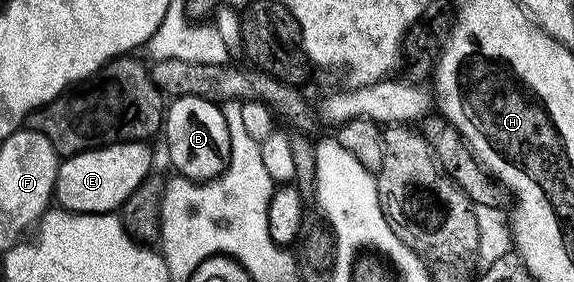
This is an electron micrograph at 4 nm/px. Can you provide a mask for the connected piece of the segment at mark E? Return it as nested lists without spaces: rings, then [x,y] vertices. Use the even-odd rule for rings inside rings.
[[[132,140],[128,144],[110,144],[106,148],[92,148],[59,161],[56,169],[56,191],[54,200],[63,211],[81,214],[112,214],[120,209],[134,194],[134,190],[153,171],[152,152],[147,143]]]

